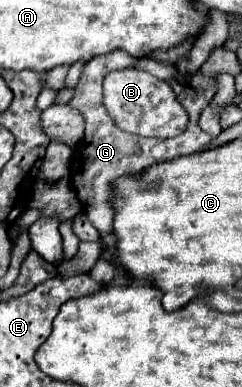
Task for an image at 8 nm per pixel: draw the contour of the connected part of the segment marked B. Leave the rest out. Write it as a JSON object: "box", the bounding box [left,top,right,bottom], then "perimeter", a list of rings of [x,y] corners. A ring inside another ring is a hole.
{"box":[103,68,188,138],"perimeter":[[[124,68],[107,74],[103,81],[104,104],[116,124],[138,136],[172,138],[186,130],[188,114],[177,101],[171,86],[153,75],[136,68]]]}

